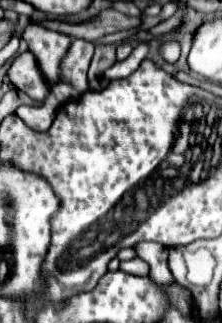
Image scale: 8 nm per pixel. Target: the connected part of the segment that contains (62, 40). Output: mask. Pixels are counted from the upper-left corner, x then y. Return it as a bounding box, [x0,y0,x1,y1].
[21,24,73,88]

